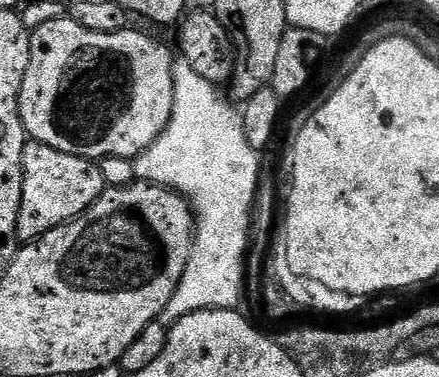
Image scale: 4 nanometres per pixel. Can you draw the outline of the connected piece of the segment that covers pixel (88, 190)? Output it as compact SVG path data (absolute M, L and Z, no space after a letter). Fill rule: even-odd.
M29 140L24 147L24 182L22 203L18 211L16 235L21 242L31 243L43 233L57 229L80 217L100 198L106 188L104 173L95 160L70 155L40 141Z

